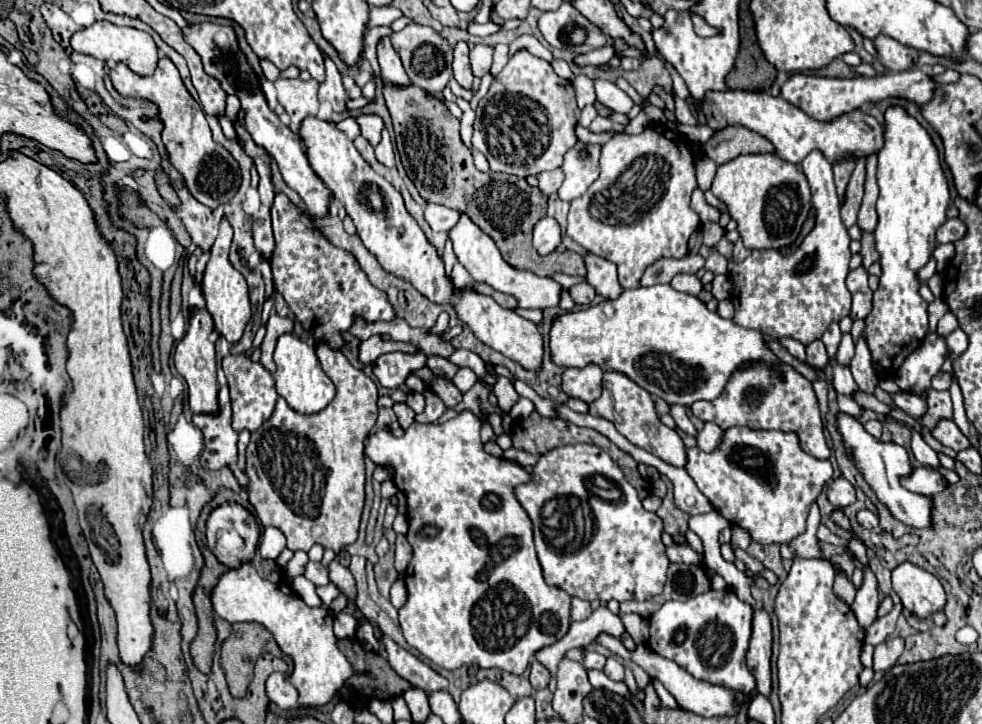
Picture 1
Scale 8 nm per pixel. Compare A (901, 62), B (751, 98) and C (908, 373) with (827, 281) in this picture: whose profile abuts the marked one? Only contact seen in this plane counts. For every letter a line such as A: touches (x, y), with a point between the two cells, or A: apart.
A: apart
B: touches (820, 151)
C: apart

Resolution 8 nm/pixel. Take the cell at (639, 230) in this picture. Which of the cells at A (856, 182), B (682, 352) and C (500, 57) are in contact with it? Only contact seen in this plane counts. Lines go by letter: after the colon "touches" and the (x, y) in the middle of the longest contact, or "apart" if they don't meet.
A: apart
B: touches (630, 288)
C: apart

